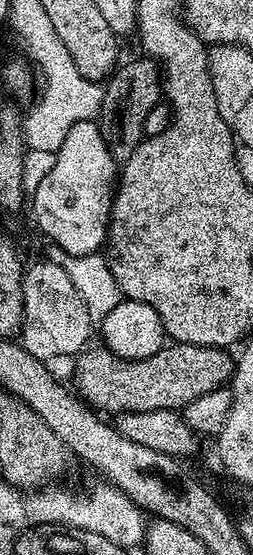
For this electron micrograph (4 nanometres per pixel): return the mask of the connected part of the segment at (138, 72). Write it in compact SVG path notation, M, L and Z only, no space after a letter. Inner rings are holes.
M152 57L140 58L133 59L130 63L122 62L103 87L99 126L110 153L118 161L129 159L131 153L135 153L143 138L141 130L144 118L163 99L163 79L159 74L157 60Z

